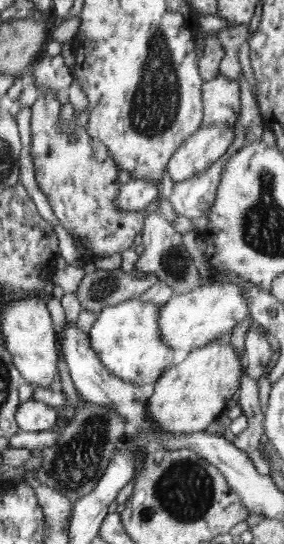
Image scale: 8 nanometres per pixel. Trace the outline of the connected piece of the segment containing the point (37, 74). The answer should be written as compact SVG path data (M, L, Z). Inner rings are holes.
M46 52L39 56L39 62L33 63L32 80L39 87L68 89L73 82L72 69L65 64L61 55L51 56Z

